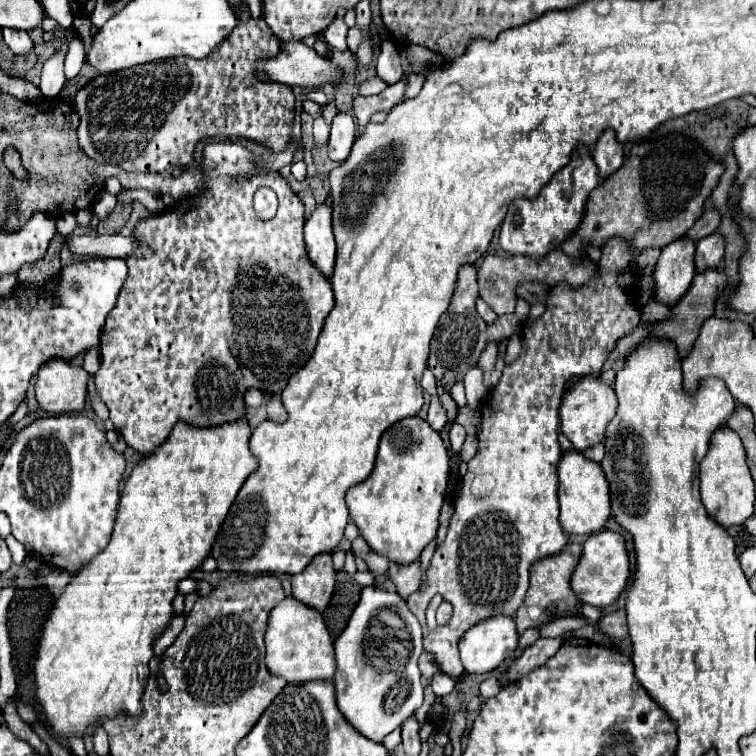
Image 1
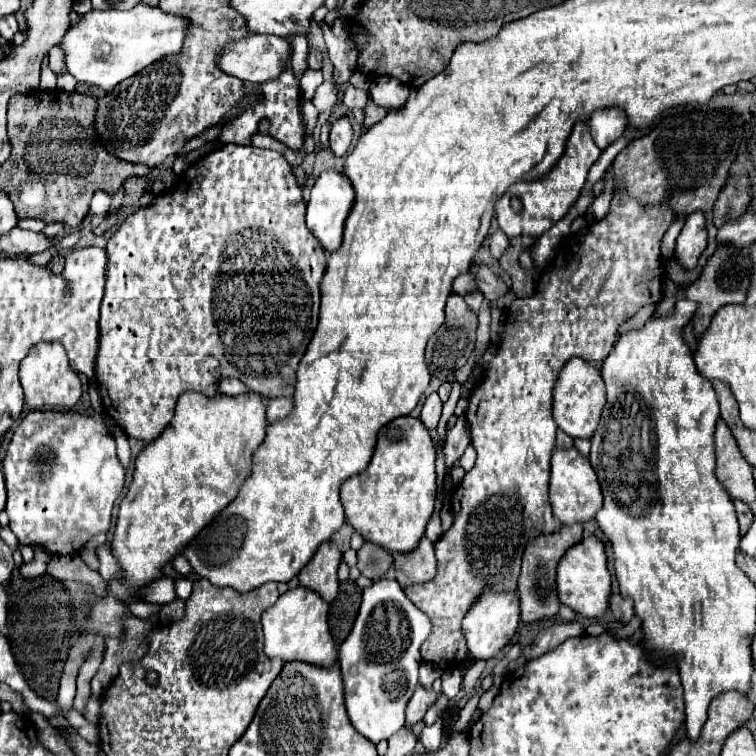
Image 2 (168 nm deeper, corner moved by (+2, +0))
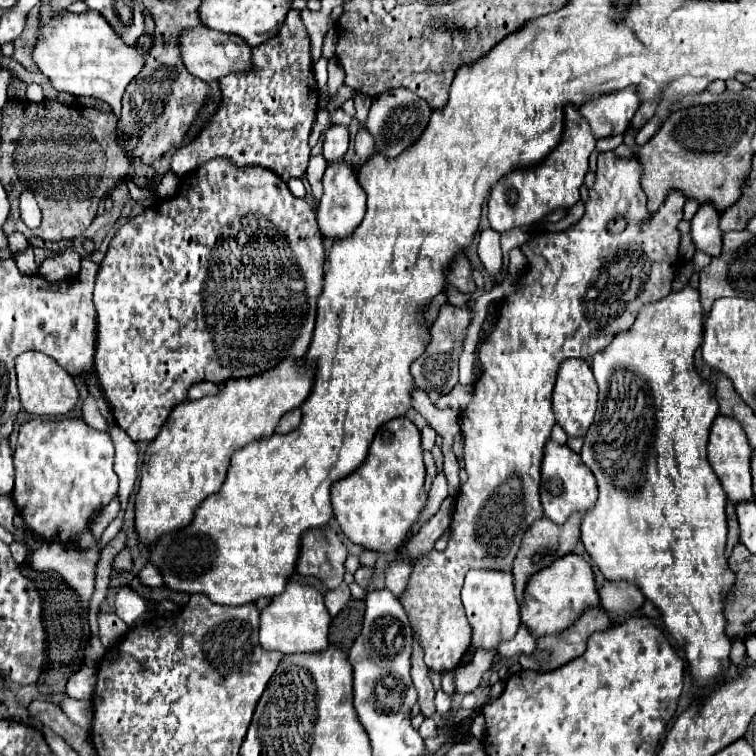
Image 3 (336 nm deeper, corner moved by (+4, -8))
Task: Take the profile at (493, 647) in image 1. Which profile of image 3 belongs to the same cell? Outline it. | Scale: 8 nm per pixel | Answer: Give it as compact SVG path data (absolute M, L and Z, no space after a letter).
M470 570L462 588L462 604L474 628L472 646L492 650L502 640L510 640L520 626L520 606L514 596L512 572L506 570Z

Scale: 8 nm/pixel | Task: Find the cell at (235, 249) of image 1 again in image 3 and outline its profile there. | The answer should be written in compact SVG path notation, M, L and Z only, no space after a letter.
M214 158L192 170L180 180L180 190L174 198L166 202L158 202L150 208L144 208L142 214L128 220L112 238L110 248L100 264L96 274L96 288L94 288L94 306L96 306L96 354L94 354L94 370L102 384L104 398L112 406L112 414L118 426L134 440L152 442L166 418L170 416L172 408L186 400L188 386L194 382L214 382L224 384L228 378L246 378L252 374L260 374L268 368L274 368L284 356L294 354L302 358L308 352L312 330L316 322L316 302L322 292L322 276L324 276L324 244L322 234L316 224L316 212L308 206L306 200L292 196L288 186L276 178L270 170L260 166L244 166L236 168L222 158Z

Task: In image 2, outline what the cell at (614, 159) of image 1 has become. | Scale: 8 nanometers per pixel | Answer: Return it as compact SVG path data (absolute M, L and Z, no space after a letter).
M596 110L590 118L590 132L594 138L594 144L600 150L606 150L612 142L616 142L624 130L626 130L628 122L626 116L620 110Z

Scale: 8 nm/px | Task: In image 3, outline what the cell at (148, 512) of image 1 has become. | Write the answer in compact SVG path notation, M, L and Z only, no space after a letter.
M286 356L284 360L280 360L280 366L272 368L272 370L266 370L266 372L262 372L262 374L254 374L254 376L248 376L248 378L228 378L228 380L222 384L222 388L220 388L218 394L204 396L204 398L200 398L200 400L194 400L194 402L182 402L180 406L176 406L176 410L172 410L172 414L168 416L168 422L162 426L160 434L158 434L156 440L148 446L148 450L146 450L146 454L144 454L142 470L140 470L140 490L138 490L138 496L136 496L136 530L138 530L138 536L140 536L140 542L142 542L142 544L152 544L154 538L158 538L160 534L172 532L172 530L180 530L180 528L188 526L188 522L192 520L194 510L196 510L210 494L214 494L216 490L220 490L220 486L222 486L222 482L224 482L224 478L226 478L226 468L228 468L228 464L230 464L232 454L234 454L236 450L240 450L242 446L250 444L252 440L260 440L260 438L272 436L272 434L274 434L274 428L276 428L278 420L284 416L284 412L296 410L296 408L302 406L302 402L310 396L312 384L314 384L314 376L312 376L314 370L312 370L312 368L308 370L302 362L304 362L304 360L298 362L296 356Z

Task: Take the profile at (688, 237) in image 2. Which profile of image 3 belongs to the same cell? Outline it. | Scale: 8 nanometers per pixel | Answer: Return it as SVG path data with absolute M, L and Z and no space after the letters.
M712 202L700 204L698 212L692 218L692 228L690 234L696 242L696 248L710 254L718 256L722 252L722 232L720 232L720 212Z

